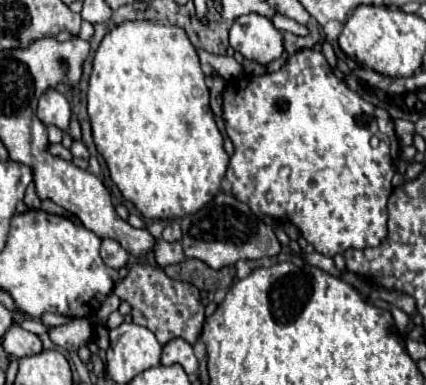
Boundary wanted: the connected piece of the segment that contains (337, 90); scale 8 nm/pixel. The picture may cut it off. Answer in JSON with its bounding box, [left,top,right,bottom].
[224,48,400,256]

